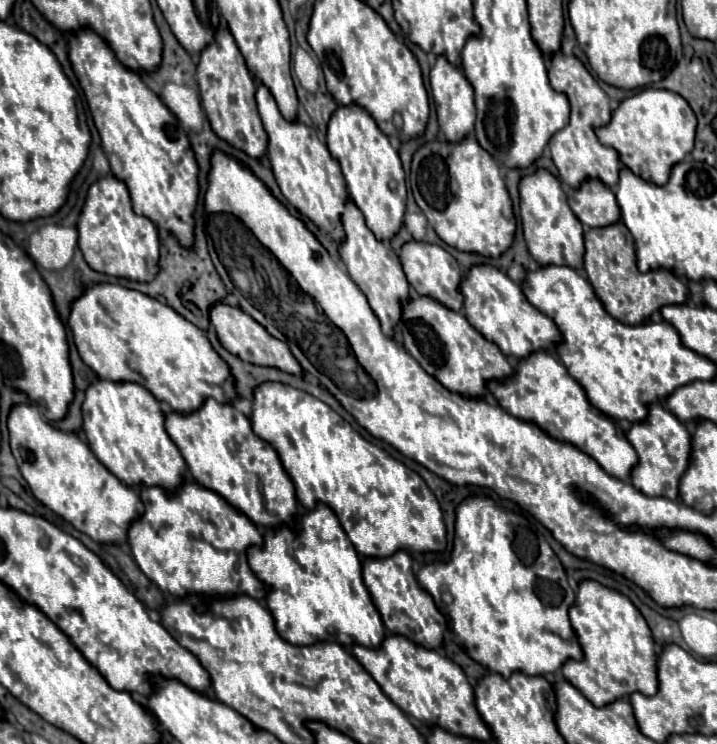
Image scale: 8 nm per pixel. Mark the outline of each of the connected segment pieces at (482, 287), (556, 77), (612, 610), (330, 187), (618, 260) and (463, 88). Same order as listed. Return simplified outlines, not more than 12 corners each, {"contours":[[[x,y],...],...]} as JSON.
{"contours":[[[494,265],[458,291],[470,325],[504,355],[560,339],[552,319]],[[554,53],[550,85],[570,99],[570,121],[552,135],[560,179],[616,185],[618,153],[594,127],[610,99],[574,55]],[[594,579],[568,613],[584,659],[562,675],[604,707],[656,693],[654,639]],[[264,83],[256,105],[282,195],[342,241],[348,193],[314,127],[282,117]],[[624,223],[584,233],[584,271],[604,309],[626,325],[664,303],[686,283],[640,273]],[[438,55],[430,69],[446,139],[474,131],[474,89],[462,69]]]}

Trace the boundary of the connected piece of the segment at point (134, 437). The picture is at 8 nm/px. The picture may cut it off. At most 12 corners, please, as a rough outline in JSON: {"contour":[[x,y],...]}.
{"contour":[[94,381],[82,421],[122,483],[172,493],[186,463],[160,401],[134,381]]}

